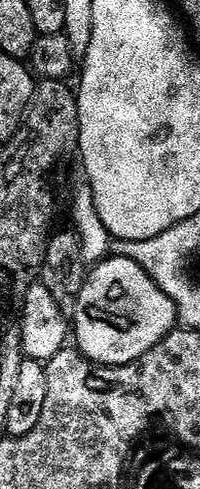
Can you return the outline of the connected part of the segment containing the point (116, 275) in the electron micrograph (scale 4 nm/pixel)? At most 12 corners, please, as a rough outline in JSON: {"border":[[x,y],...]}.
{"border":[[109,256],[75,302],[93,364],[133,362],[176,327],[137,262]]}

